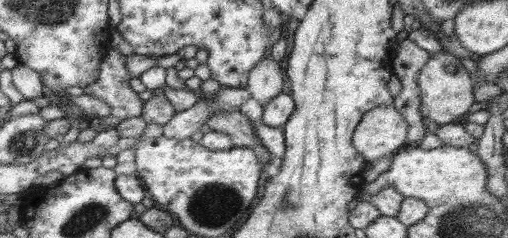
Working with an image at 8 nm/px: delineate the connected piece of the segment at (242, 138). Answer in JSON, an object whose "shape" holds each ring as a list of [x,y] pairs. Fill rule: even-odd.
{"shape":[[[220,110],[214,112],[212,116],[206,120],[206,125],[211,130],[225,134],[230,139],[230,146],[248,147],[255,154],[261,165],[268,164],[270,152],[258,142],[252,122],[244,115],[240,114],[239,110]]]}

